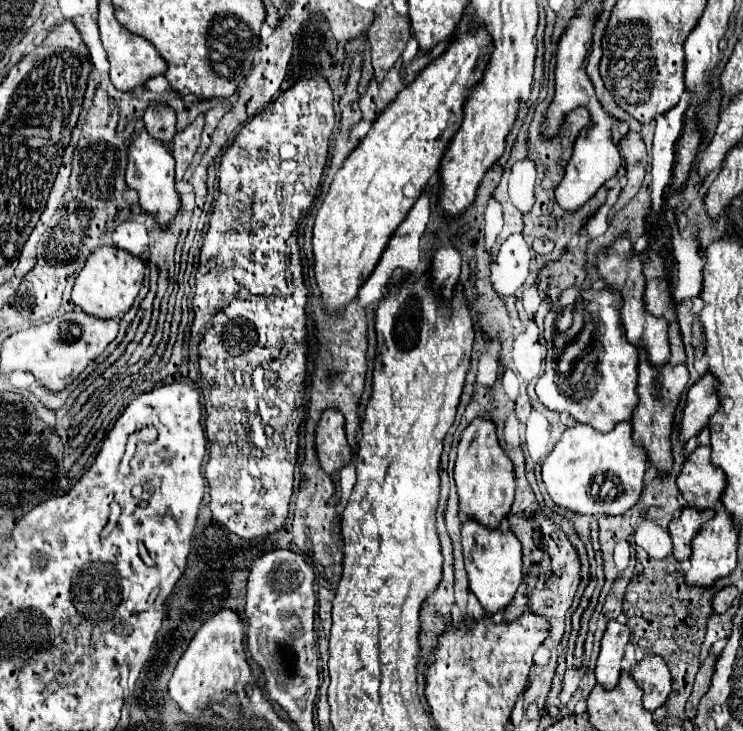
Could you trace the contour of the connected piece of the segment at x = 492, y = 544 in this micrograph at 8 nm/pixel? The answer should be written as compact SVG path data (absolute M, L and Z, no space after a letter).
M466 520L462 524L462 548L464 548L464 566L466 566L470 590L480 600L486 616L494 616L498 610L506 608L512 602L522 582L520 542L510 530L502 534L498 528L488 530L478 522Z

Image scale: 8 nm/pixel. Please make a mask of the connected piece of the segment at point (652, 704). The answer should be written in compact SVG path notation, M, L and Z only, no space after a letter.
M650 654L644 660L640 660L632 670L632 678L644 692L644 708L654 712L658 706L662 706L668 700L670 694L670 670L666 662L660 658L660 654Z

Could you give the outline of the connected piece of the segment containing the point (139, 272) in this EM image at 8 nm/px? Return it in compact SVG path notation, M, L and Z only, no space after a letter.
M100 246L96 248L80 274L76 276L74 288L72 288L72 300L86 312L96 318L118 318L130 310L134 304L134 298L138 296L144 280L144 262L116 246Z

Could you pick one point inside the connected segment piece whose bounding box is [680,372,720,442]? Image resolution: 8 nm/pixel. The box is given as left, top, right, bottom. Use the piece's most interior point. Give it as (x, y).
(703, 401)

